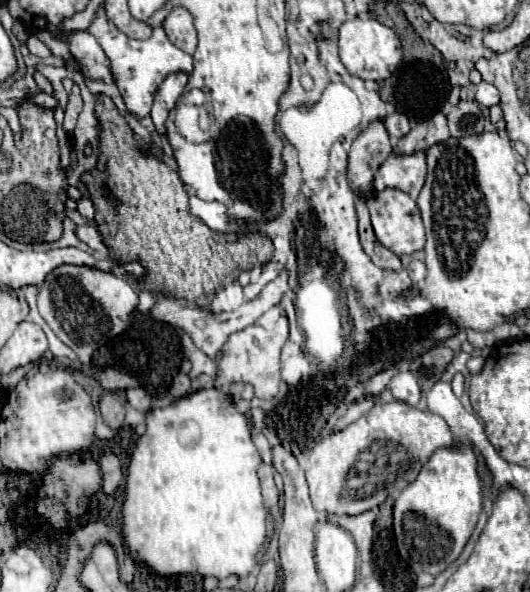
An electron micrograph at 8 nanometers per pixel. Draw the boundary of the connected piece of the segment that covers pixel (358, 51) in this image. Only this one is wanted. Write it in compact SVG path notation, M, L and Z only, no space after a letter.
M354 18L340 26L338 32L340 60L348 68L348 72L362 80L382 82L392 76L402 64L402 46L392 28L380 24L374 18Z

